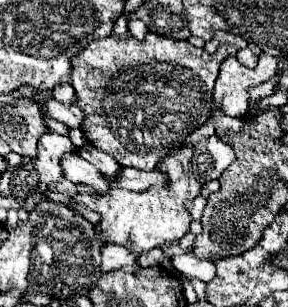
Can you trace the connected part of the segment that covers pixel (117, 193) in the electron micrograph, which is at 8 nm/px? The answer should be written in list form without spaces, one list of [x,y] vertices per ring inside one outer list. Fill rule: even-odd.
[[[217,136],[209,140],[201,140],[195,146],[185,146],[171,156],[163,158],[165,174],[169,176],[169,186],[165,188],[149,188],[145,192],[129,192],[121,188],[111,188],[107,196],[79,196],[79,204],[87,206],[89,210],[97,212],[101,216],[101,222],[97,224],[97,242],[101,246],[105,244],[119,244],[125,246],[133,256],[141,256],[143,252],[151,248],[159,248],[163,244],[169,244],[173,240],[183,238],[189,232],[191,216],[185,208],[187,198],[191,198],[191,190],[201,190],[201,184],[207,180],[205,174],[215,174],[215,178],[221,176],[225,166],[235,162],[233,148],[225,142],[221,142]]]

